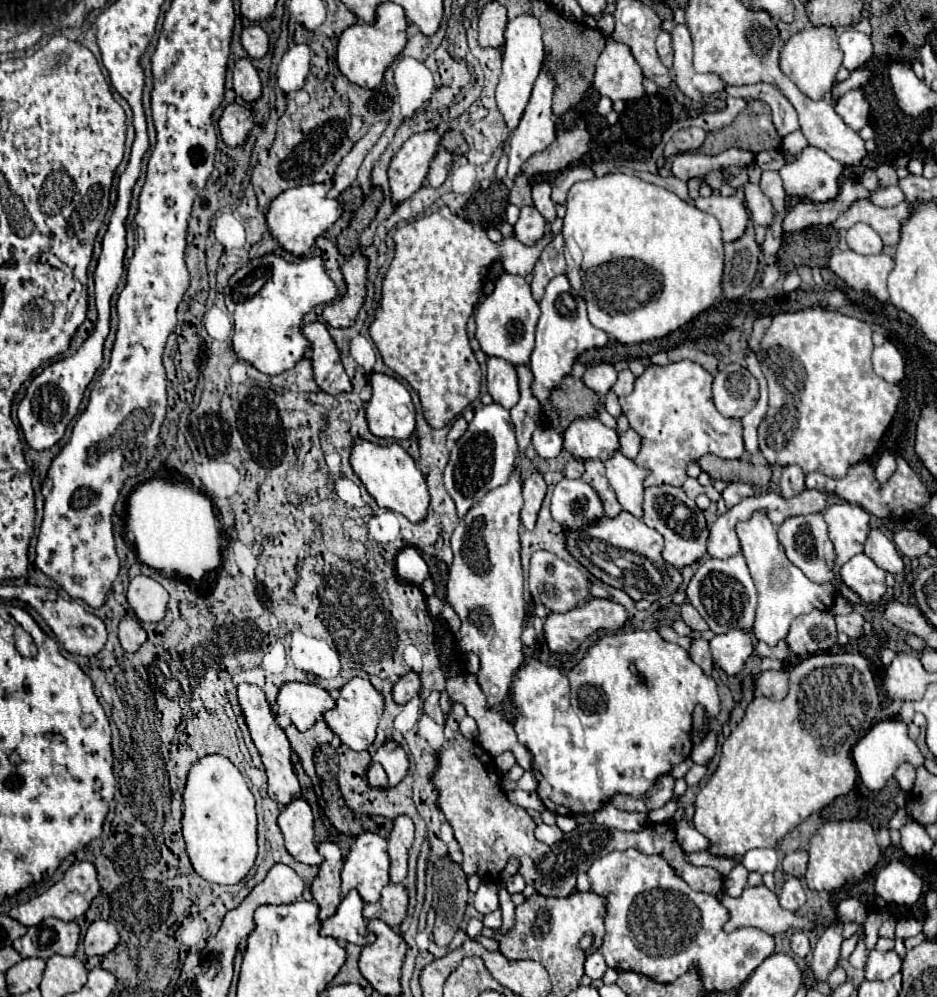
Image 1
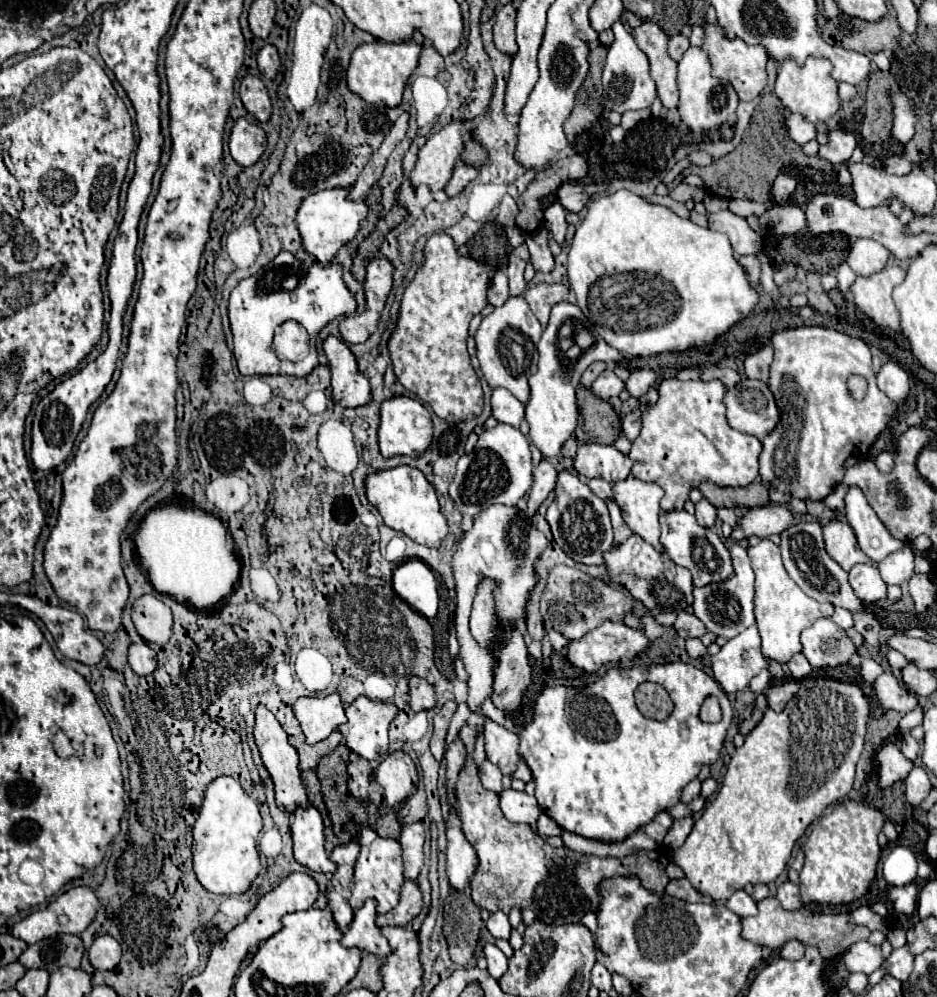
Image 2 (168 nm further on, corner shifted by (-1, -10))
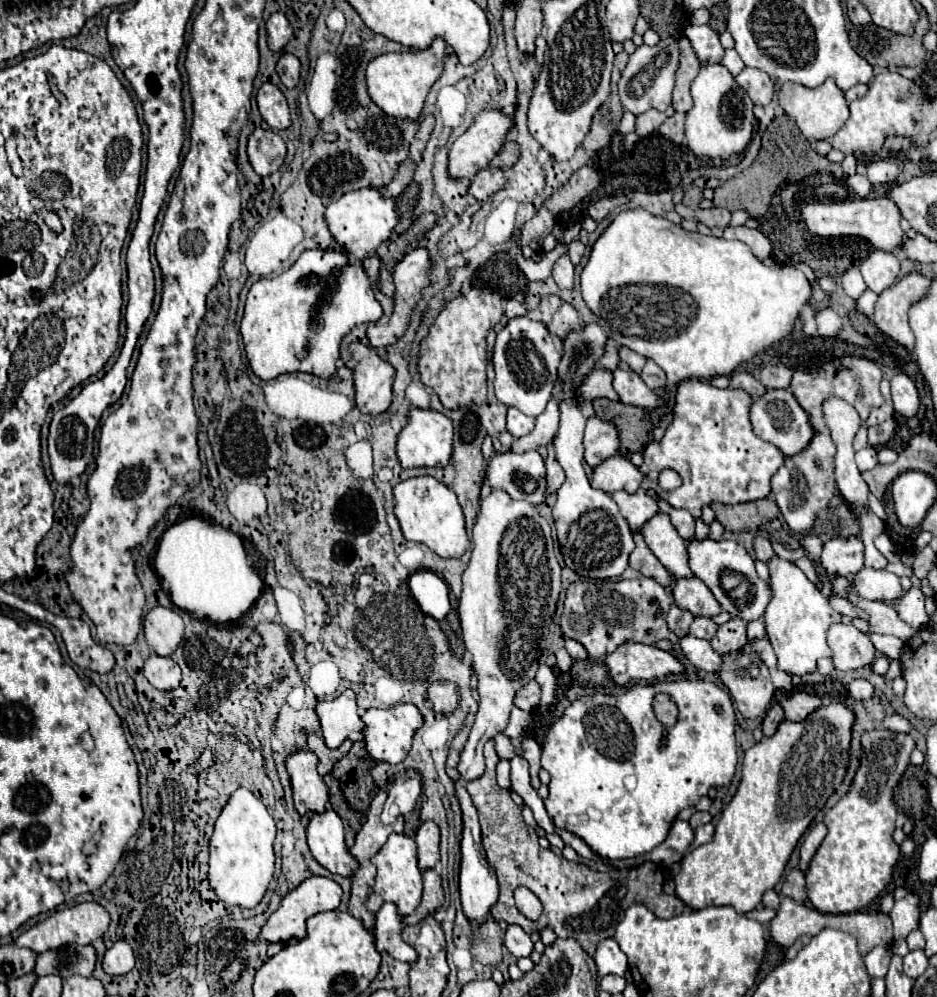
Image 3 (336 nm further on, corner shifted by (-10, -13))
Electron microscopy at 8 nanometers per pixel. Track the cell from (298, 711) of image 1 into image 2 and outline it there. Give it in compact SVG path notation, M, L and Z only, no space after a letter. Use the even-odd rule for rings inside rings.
M330 693L326 697L300 697L294 703L294 715L308 745L324 741L338 725L346 723L338 693Z

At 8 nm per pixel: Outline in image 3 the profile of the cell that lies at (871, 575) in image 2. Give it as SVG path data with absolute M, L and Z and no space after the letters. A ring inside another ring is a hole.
M863 568L855 574L853 586L865 600L891 602L891 600L897 600L903 596L899 578L895 574L891 574L889 570Z

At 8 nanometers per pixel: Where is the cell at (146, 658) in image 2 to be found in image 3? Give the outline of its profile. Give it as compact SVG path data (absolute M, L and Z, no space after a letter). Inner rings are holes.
M149 656L145 660L143 674L157 690L175 690L179 688L182 679L181 668L177 666L177 662L161 656Z

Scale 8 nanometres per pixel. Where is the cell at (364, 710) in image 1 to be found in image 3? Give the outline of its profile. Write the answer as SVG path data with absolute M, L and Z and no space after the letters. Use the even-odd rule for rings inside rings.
M397 704L391 706L389 710L385 708L369 708L363 716L363 722L367 726L365 730L365 744L367 752L379 760L379 762L389 762L389 764L401 764L411 750L413 734L423 726L423 714L415 704Z

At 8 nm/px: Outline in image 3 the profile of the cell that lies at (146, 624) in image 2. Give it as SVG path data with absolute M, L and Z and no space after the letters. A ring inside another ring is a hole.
M157 606L145 616L147 644L159 656L171 656L183 638L183 620L177 612Z

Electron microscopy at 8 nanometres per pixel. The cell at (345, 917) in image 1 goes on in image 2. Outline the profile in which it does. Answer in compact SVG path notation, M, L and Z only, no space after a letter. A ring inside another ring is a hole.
M368 899L360 909L354 911L354 919L348 929L342 933L342 945L358 947L366 953L386 957L392 953L390 943L382 937L380 929L374 925L376 919L376 901Z

